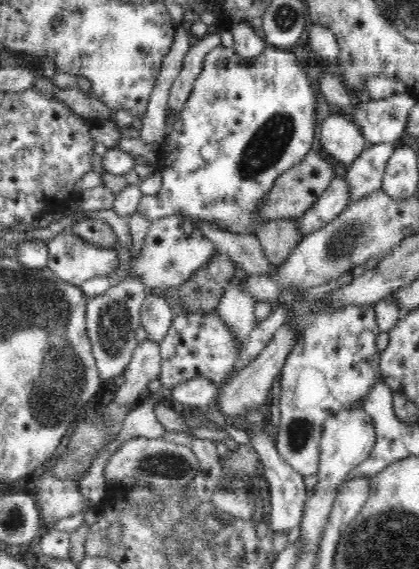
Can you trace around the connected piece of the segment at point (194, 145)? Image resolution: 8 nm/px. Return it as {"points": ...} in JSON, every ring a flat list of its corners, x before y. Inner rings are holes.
{"points":[[268,45,253,59,242,59,233,48,214,48,205,56,190,97,179,114,180,121,176,121,175,129,168,133,157,154,162,164,162,188,155,194,143,195,137,213,149,221,176,214,217,224,238,235,255,236,263,222,256,215,258,206,279,177,301,164,312,150,319,96,312,72,296,65,286,49]]}

